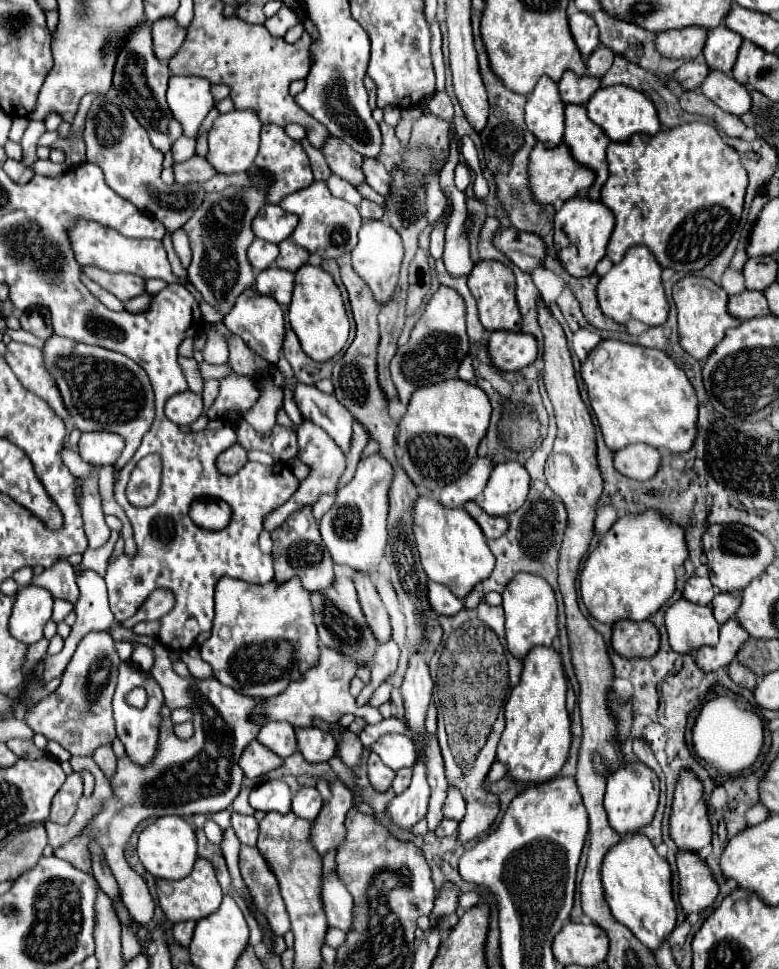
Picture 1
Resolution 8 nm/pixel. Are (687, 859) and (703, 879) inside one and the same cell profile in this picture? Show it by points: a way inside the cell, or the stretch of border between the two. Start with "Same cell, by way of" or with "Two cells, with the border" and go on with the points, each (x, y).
Same cell, by way of (698, 869)

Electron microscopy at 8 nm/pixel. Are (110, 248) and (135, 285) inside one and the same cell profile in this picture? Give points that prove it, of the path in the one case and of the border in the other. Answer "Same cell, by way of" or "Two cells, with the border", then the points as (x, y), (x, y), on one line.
Two cells, with the border (81, 267), (86, 267), (90, 265), (98, 268), (103, 268), (108, 272), (129, 272), (130, 274), (136, 274), (136, 276), (143, 278), (145, 281)

